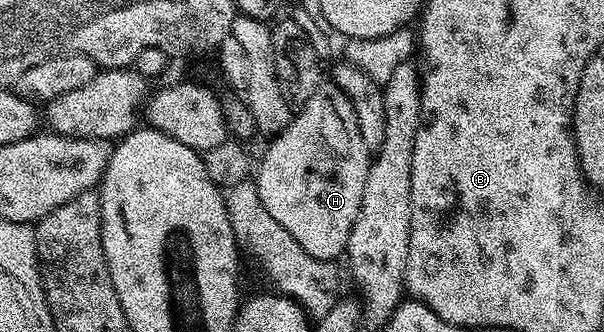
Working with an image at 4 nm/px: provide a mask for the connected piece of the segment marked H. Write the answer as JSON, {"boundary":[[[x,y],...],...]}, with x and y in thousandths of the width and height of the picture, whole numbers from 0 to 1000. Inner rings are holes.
{"boundary":[[[535,247],[515,283],[515,295],[487,346],[482,370],[465,401],[444,425],[445,449],[432,470],[432,497],[422,506],[422,557],[429,602],[442,642],[483,708],[517,777],[556,786],[558,768],[578,744],[581,693],[594,657],[601,608],[601,560],[614,491],[614,461],[594,404],[594,367],[588,331],[558,256]]]}

